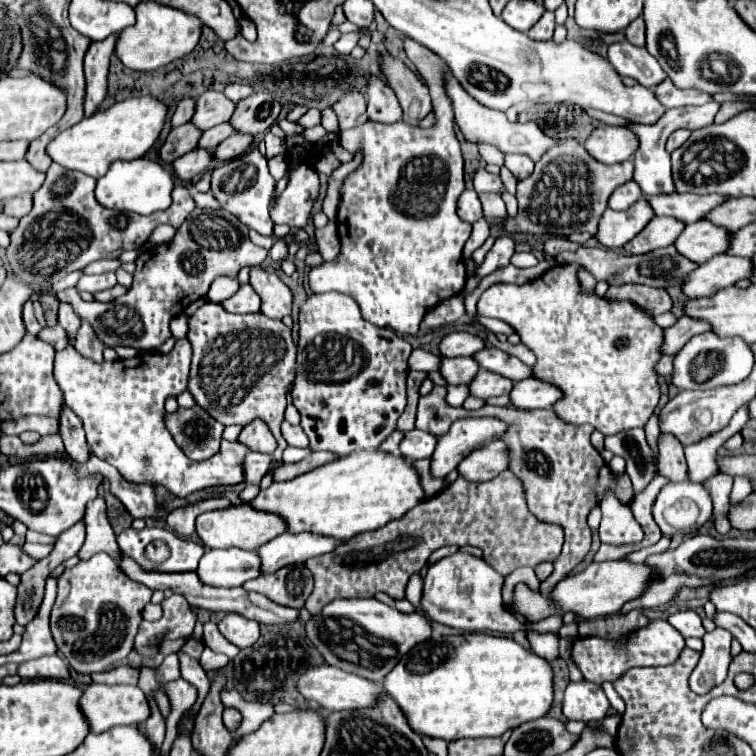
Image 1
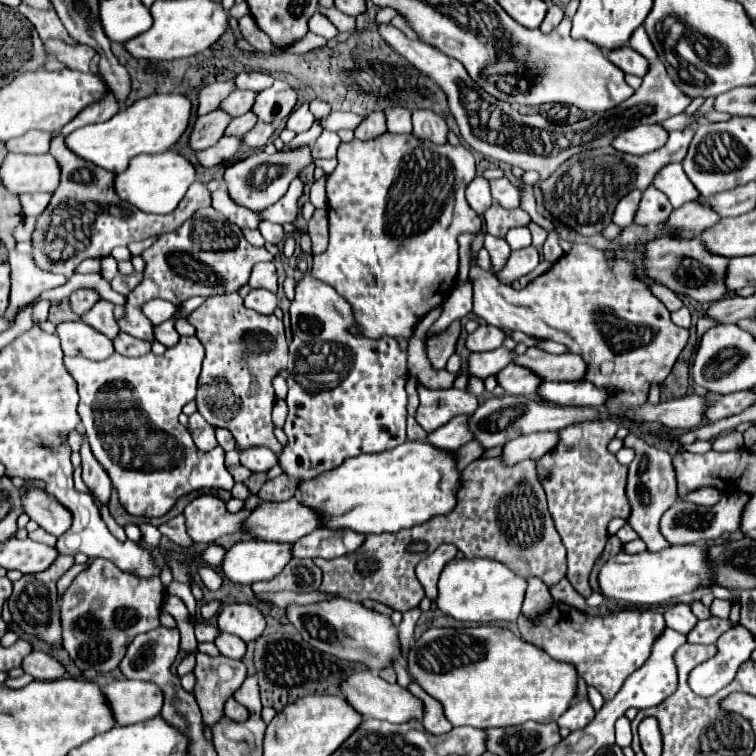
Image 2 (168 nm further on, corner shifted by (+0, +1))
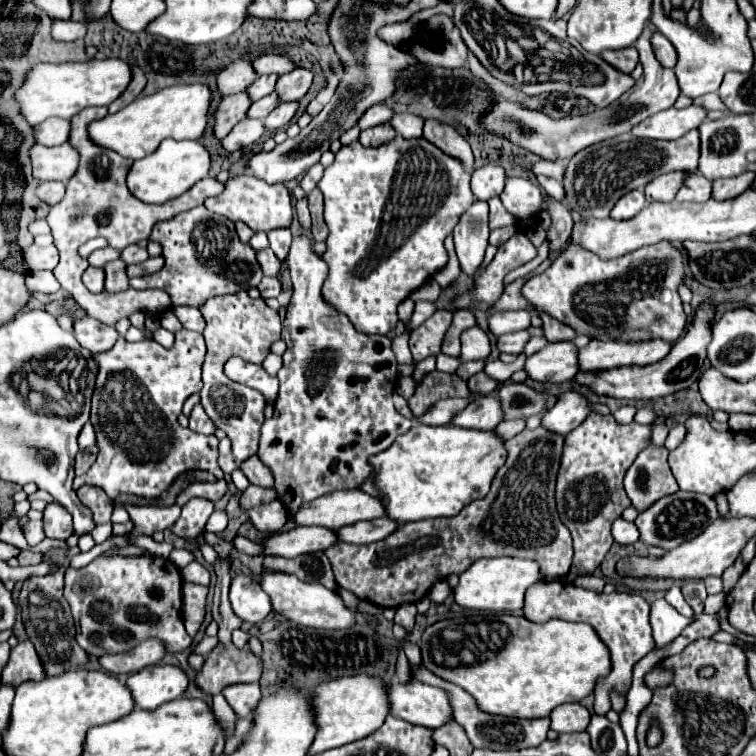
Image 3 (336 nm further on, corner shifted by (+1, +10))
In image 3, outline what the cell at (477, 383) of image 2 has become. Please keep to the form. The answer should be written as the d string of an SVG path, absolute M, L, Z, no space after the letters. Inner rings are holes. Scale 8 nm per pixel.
M519 354L518 358L510 364L504 364L502 360L496 360L496 362L488 362L486 364L486 374L490 374L492 378L500 380L500 382L506 382L510 380L510 376L516 372L516 370L522 370L524 368L524 362L526 362L526 356Z

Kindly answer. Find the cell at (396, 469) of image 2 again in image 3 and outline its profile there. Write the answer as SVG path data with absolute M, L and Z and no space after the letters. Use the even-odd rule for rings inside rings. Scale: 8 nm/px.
M414 422L388 450L372 456L372 464L388 518L404 524L424 518L456 516L470 502L484 498L506 456L504 438L494 430L486 432Z

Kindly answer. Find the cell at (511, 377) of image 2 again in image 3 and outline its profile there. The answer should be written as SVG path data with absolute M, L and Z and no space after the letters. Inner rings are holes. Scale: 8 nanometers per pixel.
M552 342L526 360L526 372L536 382L560 384L572 380L578 372L578 346L574 342Z

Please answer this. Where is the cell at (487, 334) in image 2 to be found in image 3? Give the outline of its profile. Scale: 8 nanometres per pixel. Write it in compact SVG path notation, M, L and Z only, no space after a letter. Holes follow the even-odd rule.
M500 310L490 316L490 330L496 336L526 330L530 328L530 312L528 310Z

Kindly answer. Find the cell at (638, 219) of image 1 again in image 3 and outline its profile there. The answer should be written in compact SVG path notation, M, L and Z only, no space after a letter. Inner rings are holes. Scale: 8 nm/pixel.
M668 172L664 176L658 176L652 180L652 184L646 186L646 200L648 202L672 202L676 192L682 188L686 180L686 172Z

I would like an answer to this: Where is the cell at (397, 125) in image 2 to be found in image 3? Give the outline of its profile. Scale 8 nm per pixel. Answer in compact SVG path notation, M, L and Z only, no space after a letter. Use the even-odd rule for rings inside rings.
M396 114L392 118L392 128L406 140L412 138L422 138L422 128L424 128L424 120L420 120L420 116L412 116L412 114Z

